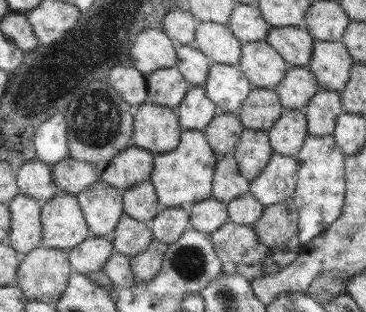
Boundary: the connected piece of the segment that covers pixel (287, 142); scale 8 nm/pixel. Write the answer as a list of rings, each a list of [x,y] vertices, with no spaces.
[[[286,109],[267,132],[276,153],[295,156],[308,135],[304,112],[302,109]]]

